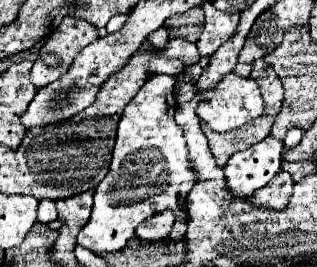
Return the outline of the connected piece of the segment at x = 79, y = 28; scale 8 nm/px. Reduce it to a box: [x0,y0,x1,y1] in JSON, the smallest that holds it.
[31,16,99,88]

